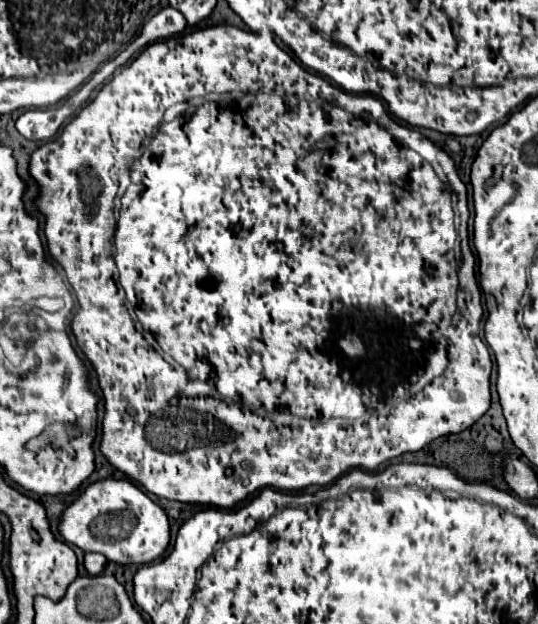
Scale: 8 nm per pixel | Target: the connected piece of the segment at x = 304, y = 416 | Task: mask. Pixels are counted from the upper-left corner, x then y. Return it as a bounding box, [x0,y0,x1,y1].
[29,25,491,509]

